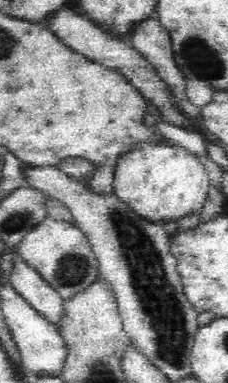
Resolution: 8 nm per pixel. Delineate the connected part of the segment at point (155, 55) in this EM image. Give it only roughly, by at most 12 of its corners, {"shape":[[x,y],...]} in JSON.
{"shape":[[152,18],[130,44],[157,70],[183,112],[199,119],[187,96],[172,38]]}

